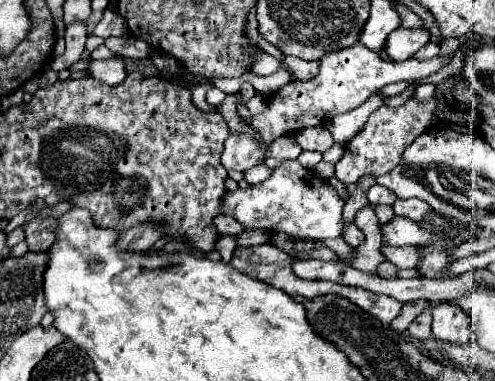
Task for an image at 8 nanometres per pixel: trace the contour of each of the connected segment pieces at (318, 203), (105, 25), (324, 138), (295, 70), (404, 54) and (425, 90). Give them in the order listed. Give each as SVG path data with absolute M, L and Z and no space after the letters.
M284 161L264 183L258 183L250 189L226 193L222 199L222 207L224 215L236 217L246 229L264 229L268 233L284 231L292 239L322 241L342 235L344 227L344 199L340 199L338 193L318 175L314 175L312 171L308 173L308 169L298 161Z
M114 3L108 5L102 21L100 21L100 23L96 25L96 29L94 29L94 35L102 37L102 39L108 39L108 37L112 37L112 35L118 35L118 37L120 37L120 35L126 35L126 33L128 33L126 21L124 21L122 15L118 13L116 5L114 5Z
M306 127L306 129L298 131L294 137L300 143L300 147L308 149L308 151L324 153L334 145L334 139L326 127Z
M285 56L283 65L292 71L292 75L295 79L299 79L301 81L312 79L319 71L318 61L308 62L292 56Z
M394 29L386 39L386 51L394 61L410 59L420 47L430 41L430 33L424 29Z
M422 83L422 85L416 87L414 97L416 97L418 101L430 101L430 97L434 97L434 89L436 89L434 83Z

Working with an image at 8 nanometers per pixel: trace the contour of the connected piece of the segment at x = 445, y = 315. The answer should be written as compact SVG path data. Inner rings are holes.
M442 301L432 309L432 337L436 341L448 341L458 345L474 343L474 333L470 333L470 317L454 303Z

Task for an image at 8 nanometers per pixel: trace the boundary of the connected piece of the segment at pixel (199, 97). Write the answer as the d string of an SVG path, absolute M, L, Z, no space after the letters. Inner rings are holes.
M197 83L193 85L192 90L192 102L196 107L203 111L216 111L216 107L206 102L206 93L209 89L213 88L214 85L211 83Z

